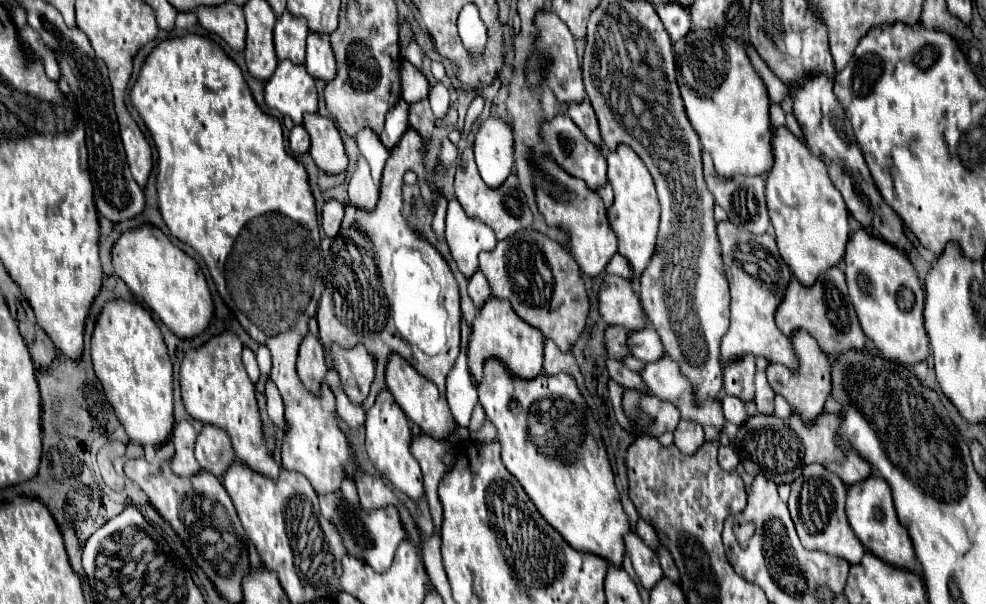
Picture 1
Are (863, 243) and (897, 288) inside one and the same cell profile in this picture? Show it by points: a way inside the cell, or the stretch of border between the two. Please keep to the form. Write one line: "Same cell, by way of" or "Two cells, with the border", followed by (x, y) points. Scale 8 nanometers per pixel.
Same cell, by way of (875, 276), (890, 282)

